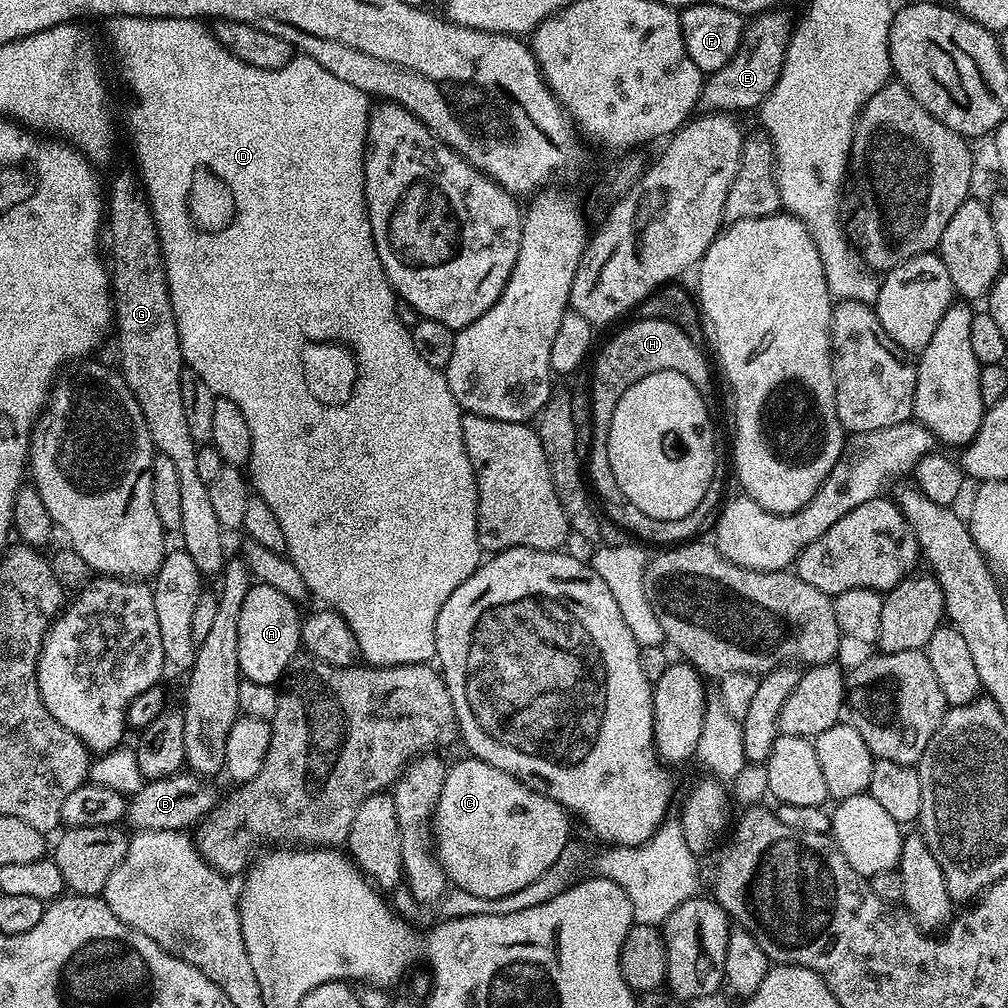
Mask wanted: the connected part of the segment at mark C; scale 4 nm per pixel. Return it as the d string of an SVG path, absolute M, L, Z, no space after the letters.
M475 758L467 759L458 761L456 765L453 763L449 767L442 786L442 794L438 798L436 809L432 812L430 840L434 845L434 855L436 861L442 866L444 875L447 876L451 887L466 890L466 894L478 894L478 898L506 898L510 894L522 890L522 886L530 886L530 882L536 880L542 874L546 874L546 870L550 870L550 866L554 866L554 862L558 862L562 850L567 848L570 843L568 835L572 832L573 821L570 819L570 813L562 805L546 798L541 792L526 787L522 782L518 782L518 778L506 774L506 770L498 770L498 766L490 766Z

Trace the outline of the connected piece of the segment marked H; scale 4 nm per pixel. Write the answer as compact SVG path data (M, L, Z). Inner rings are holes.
M636 318L633 324L626 325L617 336L612 336L605 342L604 349L600 353L599 351L595 353L596 365L590 368L592 444L586 453L586 476L594 492L594 487L596 487L596 492L604 503L603 515L614 521L630 537L645 545L679 546L691 541L695 537L692 535L707 522L708 515L710 515L710 520L721 503L720 495L724 492L723 475L718 474L713 478L706 490L706 498L702 498L702 502L698 502L698 506L694 506L694 510L686 514L683 522L669 522L642 514L642 510L638 510L638 506L634 506L634 502L630 502L626 494L622 494L622 489L618 487L614 474L608 470L610 466L608 457L610 418L614 418L614 406L618 406L618 398L622 398L622 394L626 394L626 390L634 386L634 382L658 370L674 370L686 374L686 378L694 382L700 397L706 402L712 402L716 396L716 384L712 381L712 368L699 347L701 345L697 341L688 338L678 326L668 320Z

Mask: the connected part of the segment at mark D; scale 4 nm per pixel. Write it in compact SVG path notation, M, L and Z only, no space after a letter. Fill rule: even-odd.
M114 16L107 21L108 36L112 39L112 48L116 51L116 60L120 63L120 72L128 83L128 92L132 95L132 105L128 108L128 136L132 139L132 152L136 155L135 171L140 177L144 193L148 196L148 204L152 208L152 217L156 223L156 233L160 239L160 255L164 257L164 273L168 279L168 293L174 310L174 318L178 326L178 338L182 346L182 354L187 367L193 368L206 382L206 386L213 396L234 402L238 410L242 410L242 418L250 426L250 442L252 453L246 465L247 475L250 477L251 487L255 495L261 496L270 506L274 518L278 518L278 526L282 526L282 534L286 538L286 556L292 565L302 574L302 582L306 582L309 593L321 600L321 605L327 606L331 611L337 612L350 626L354 638L360 647L361 657L369 665L377 668L389 668L399 664L422 664L431 661L436 654L436 623L438 610L446 606L446 598L470 578L482 563L482 549L478 542L478 526L476 525L476 511L478 510L478 490L476 489L476 475L470 466L470 458L466 454L466 446L462 442L462 422L460 421L462 409L454 398L448 385L447 375L441 369L429 366L425 360L414 350L414 338L409 325L398 322L396 313L396 292L386 278L386 270L378 258L376 243L372 237L372 227L368 217L368 207L364 197L364 143L368 137L368 114L370 111L370 97L368 93L358 90L358 86L350 86L350 82L342 82L342 78L334 78L326 66L319 64L314 58L303 54L293 55L291 62L278 70L258 70L258 66L250 66L242 62L228 48L220 45L215 31L207 28L207 23L199 19L166 18L165 16Z

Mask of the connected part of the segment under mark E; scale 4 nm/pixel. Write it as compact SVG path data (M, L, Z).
M773 10L759 13L745 27L744 37L730 62L722 66L722 70L711 73L705 79L704 88L700 92L700 104L708 112L727 112L741 114L759 109L760 105L774 90L780 77L780 71L786 58L788 39L792 36L793 21L788 21L789 13L784 10Z

